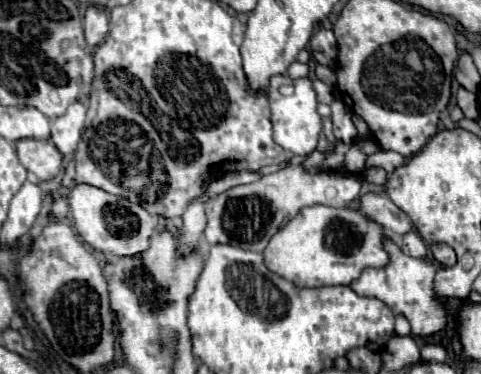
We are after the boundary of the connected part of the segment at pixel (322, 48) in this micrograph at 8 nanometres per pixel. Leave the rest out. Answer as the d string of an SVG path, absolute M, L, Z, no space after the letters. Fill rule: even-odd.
M320 27L310 39L310 51L320 65L334 65L338 57L338 47L332 29Z

